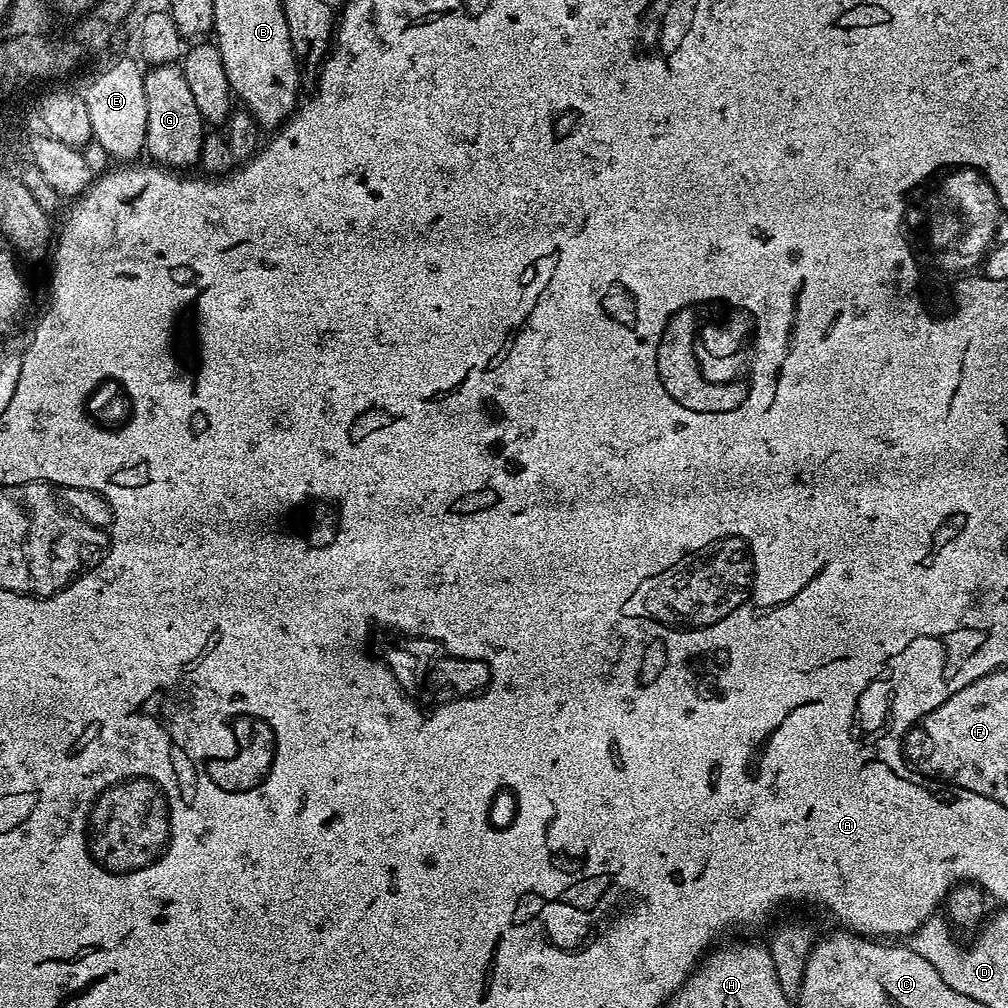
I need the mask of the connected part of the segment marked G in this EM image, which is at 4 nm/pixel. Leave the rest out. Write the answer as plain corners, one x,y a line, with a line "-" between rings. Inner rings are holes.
157,64
155,66
149,67
147,71
144,72
144,85
146,86
146,152
153,161
159,162
161,165
167,166
173,170
188,170
188,168
193,164
193,166
199,165
200,162
200,151
202,150
202,142
204,141
206,135
206,122
202,118
202,114
198,110
198,105
194,103
194,98
190,95
190,86
186,83
186,78
184,77
183,67
177,66
176,64

